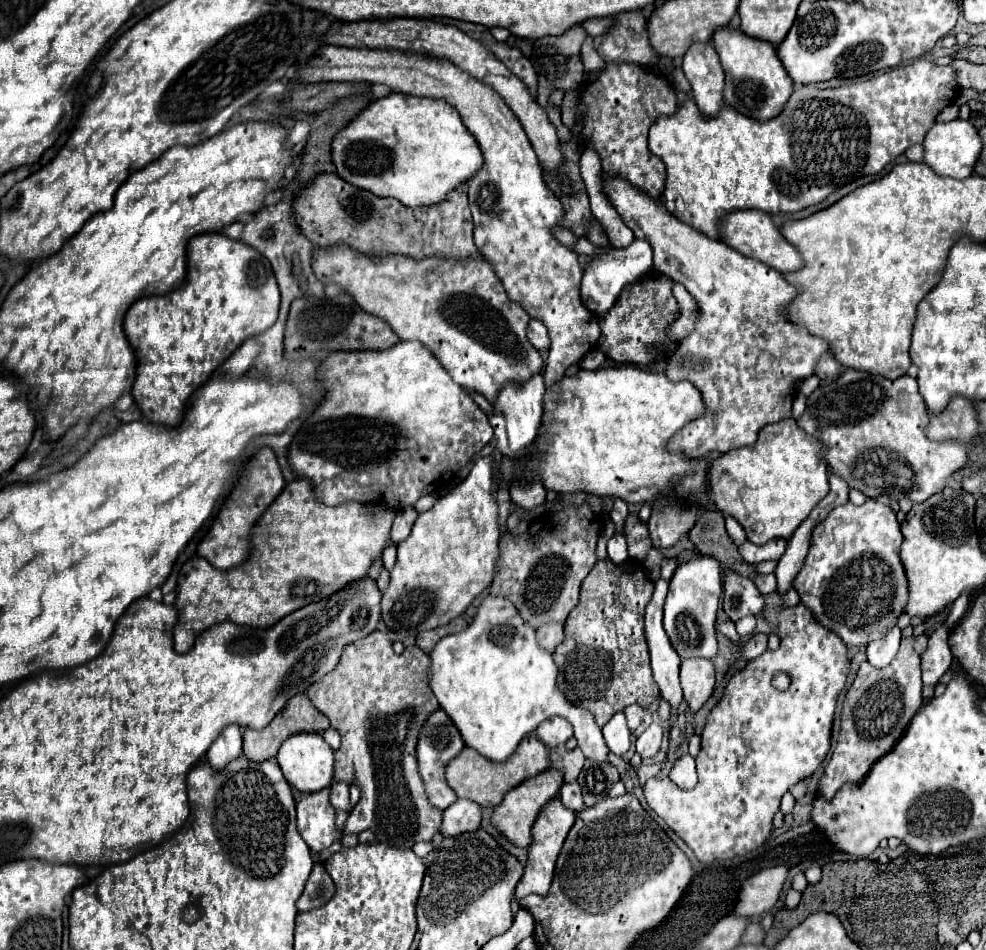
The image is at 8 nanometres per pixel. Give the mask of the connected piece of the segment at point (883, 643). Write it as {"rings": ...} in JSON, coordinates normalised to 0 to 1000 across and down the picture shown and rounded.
{"rings":[[[908,659],[894,674],[881,676],[881,680],[879,680],[879,697],[885,699],[887,703],[902,701],[904,695],[908,693],[908,688],[910,688],[910,684],[912,684],[912,676],[914,676],[914,663]]]}

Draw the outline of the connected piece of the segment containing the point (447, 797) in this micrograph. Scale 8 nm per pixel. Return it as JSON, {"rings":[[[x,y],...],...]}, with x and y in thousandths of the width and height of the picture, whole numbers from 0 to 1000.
{"rings":[[[441,747],[435,754],[435,758],[429,762],[429,766],[423,775],[423,808],[425,808],[427,821],[431,825],[431,836],[435,838],[435,846],[439,846],[441,851],[451,853],[453,848],[457,848],[463,842],[461,834],[451,823],[451,806],[455,804],[457,798],[461,798],[470,789],[470,785],[472,783],[466,775],[466,768],[461,766],[461,762],[455,758],[455,754],[449,747]]]}

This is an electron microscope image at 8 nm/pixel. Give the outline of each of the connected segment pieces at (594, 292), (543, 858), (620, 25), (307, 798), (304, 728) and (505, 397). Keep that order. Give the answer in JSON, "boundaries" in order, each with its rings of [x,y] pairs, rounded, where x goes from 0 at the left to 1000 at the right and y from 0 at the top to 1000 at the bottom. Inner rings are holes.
{"boundaries":[[[[642,253],[642,257],[638,257],[636,261],[616,259],[614,265],[608,265],[605,269],[601,269],[599,276],[591,282],[589,316],[601,331],[610,333],[626,318],[626,314],[634,301],[646,297],[660,282],[662,282],[662,263],[656,253]]],[[[559,842],[557,846],[553,846],[553,851],[549,853],[549,859],[545,859],[545,863],[541,867],[541,886],[534,893],[534,909],[532,909],[530,924],[524,931],[524,939],[522,939],[524,945],[530,945],[534,941],[555,941],[557,939],[557,933],[561,926],[561,916],[563,916],[563,905],[569,897],[569,891],[581,869],[581,865],[583,865],[583,855],[573,851],[569,846],[569,842]]],[[[630,13],[630,17],[622,17],[622,29],[613,37],[605,54],[615,66],[664,67],[668,63],[658,48],[652,13]]],[[[335,828],[309,836],[301,844],[303,878],[319,897],[326,897],[340,884],[346,884],[346,876],[340,869],[340,851],[335,846],[334,837]]],[[[301,731],[301,733],[293,735],[289,745],[267,768],[248,766],[248,771],[246,771],[246,794],[253,800],[257,800],[257,802],[267,802],[267,800],[279,798],[279,794],[281,794],[283,785],[287,783],[287,779],[293,777],[295,773],[299,773],[299,771],[322,771],[322,773],[328,773],[332,766],[334,766],[334,758],[315,741],[315,737],[309,731]]],[[[541,396],[541,400],[532,400],[532,408],[510,408],[504,415],[504,421],[498,425],[500,434],[496,436],[496,444],[502,453],[504,472],[506,472],[508,478],[512,478],[516,482],[522,482],[524,474],[537,472],[543,465],[545,453],[547,453],[547,446],[549,446],[551,415],[553,415],[551,396]]]]}

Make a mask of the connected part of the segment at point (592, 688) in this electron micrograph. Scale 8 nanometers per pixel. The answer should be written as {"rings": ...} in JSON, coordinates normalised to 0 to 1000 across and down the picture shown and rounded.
{"rings":[[[618,587],[608,589],[605,596],[591,611],[587,636],[581,640],[581,644],[573,655],[573,674],[561,686],[561,695],[567,703],[565,720],[569,728],[579,741],[597,745],[597,749],[601,749],[603,760],[608,764],[612,764],[622,752],[630,749],[634,743],[648,741],[650,745],[658,745],[668,737],[668,724],[660,712],[654,659],[652,659],[654,638],[660,632],[660,625],[662,625],[662,613],[656,606],[650,592],[636,589],[634,594],[622,594]]]}

